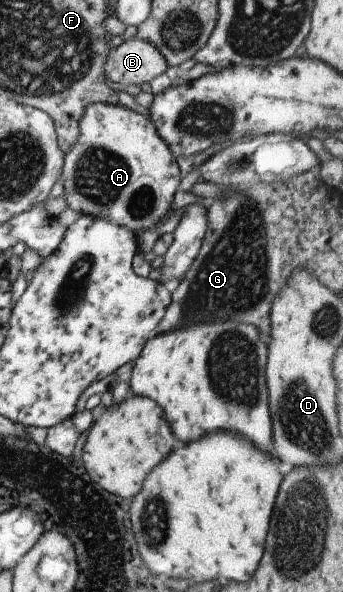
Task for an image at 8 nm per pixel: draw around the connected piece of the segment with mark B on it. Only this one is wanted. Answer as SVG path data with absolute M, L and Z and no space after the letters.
M133 37L112 48L103 61L105 78L117 84L141 85L167 70L161 53L144 40Z

